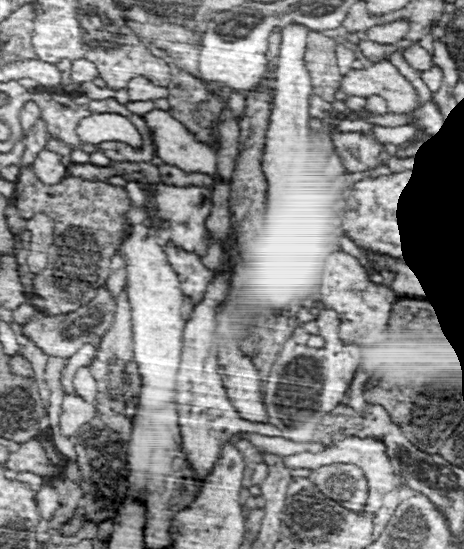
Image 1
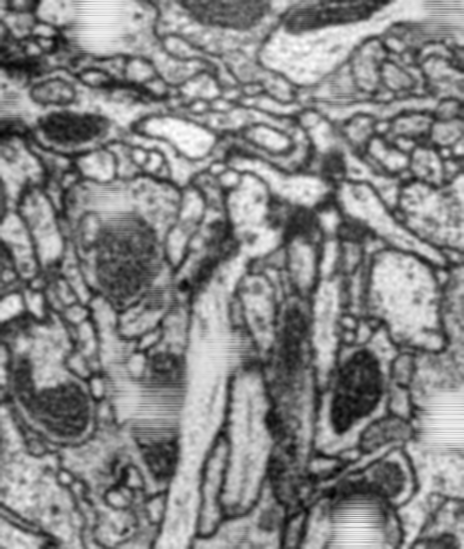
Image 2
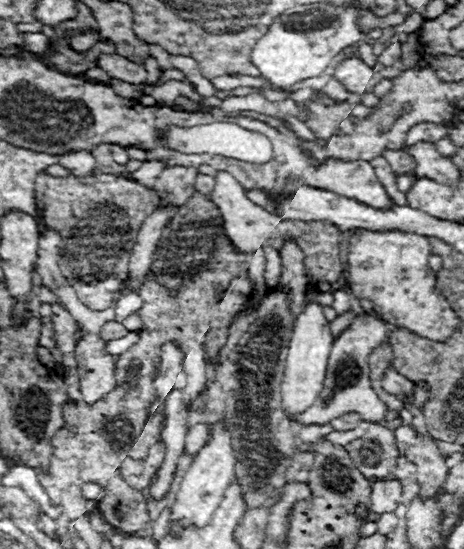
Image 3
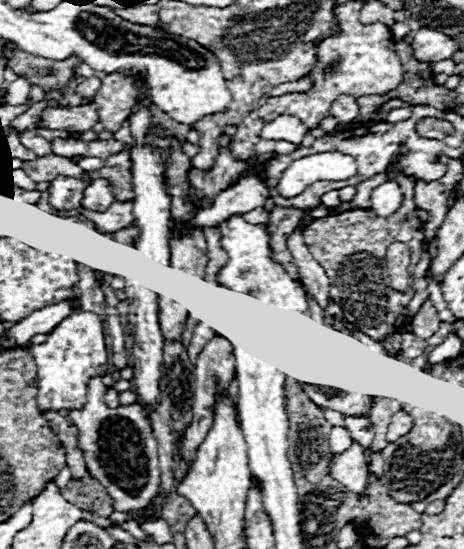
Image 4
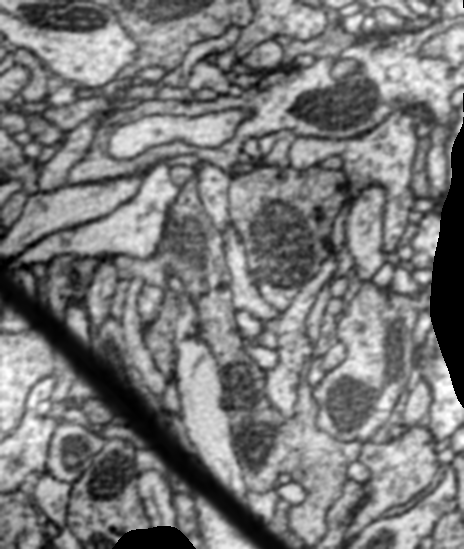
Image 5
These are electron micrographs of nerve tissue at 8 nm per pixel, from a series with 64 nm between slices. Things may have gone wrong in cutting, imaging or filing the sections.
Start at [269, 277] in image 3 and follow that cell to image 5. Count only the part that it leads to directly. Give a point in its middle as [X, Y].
[118, 299]

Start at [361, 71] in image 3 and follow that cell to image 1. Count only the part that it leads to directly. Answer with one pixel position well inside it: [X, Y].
[383, 80]

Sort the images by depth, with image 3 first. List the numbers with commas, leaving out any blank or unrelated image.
3, 5, 2, 4, 1

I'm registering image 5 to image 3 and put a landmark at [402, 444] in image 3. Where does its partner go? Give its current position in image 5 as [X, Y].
[41, 445]

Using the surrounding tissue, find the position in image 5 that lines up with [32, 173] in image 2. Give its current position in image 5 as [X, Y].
[378, 150]

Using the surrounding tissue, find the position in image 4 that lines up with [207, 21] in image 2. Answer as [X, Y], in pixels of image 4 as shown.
[275, 61]

